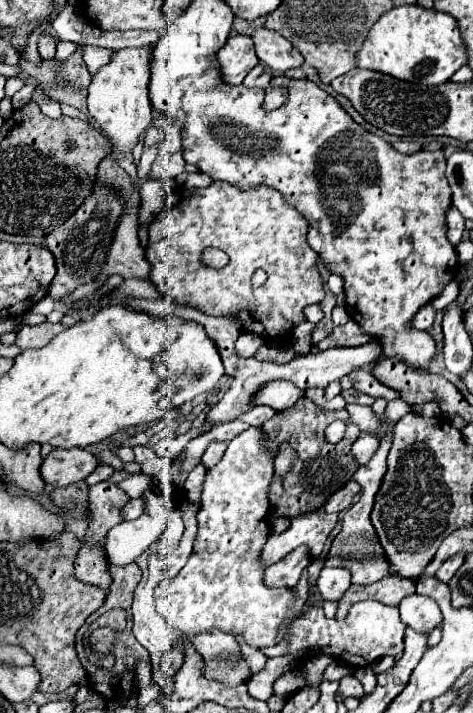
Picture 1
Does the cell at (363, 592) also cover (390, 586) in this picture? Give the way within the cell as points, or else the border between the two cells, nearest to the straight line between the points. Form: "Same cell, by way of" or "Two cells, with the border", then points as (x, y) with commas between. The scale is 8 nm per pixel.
Same cell, by way of (366, 590)

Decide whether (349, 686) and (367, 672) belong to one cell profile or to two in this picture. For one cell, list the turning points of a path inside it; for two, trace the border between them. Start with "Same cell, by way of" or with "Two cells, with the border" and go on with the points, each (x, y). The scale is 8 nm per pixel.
Two cells, with the border (352, 672), (354, 676), (361, 682), (361, 685), (363, 686), (363, 689), (365, 691), (365, 695)

